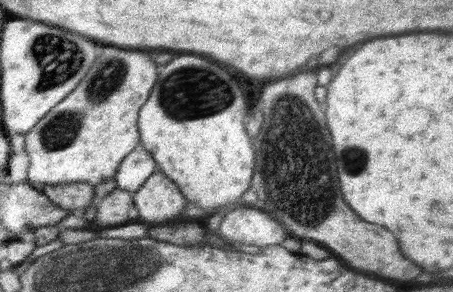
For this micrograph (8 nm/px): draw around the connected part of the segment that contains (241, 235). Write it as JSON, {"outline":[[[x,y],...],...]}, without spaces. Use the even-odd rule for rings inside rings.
{"outline":[[[244,205],[227,213],[218,234],[246,245],[273,246],[290,236],[288,230],[272,216],[253,205]]]}

